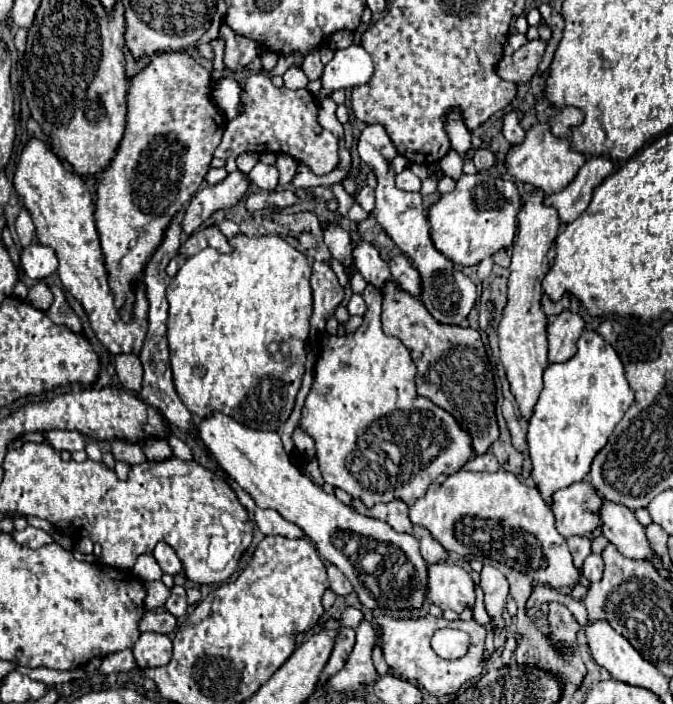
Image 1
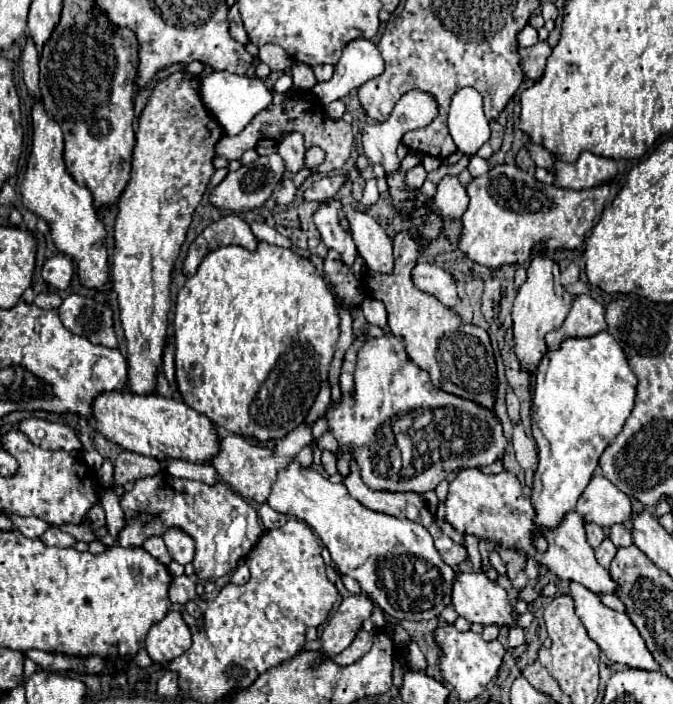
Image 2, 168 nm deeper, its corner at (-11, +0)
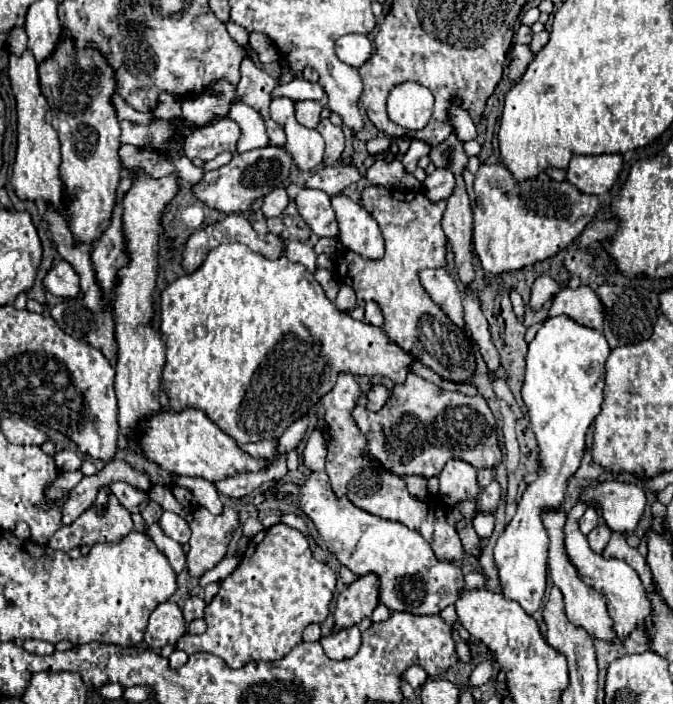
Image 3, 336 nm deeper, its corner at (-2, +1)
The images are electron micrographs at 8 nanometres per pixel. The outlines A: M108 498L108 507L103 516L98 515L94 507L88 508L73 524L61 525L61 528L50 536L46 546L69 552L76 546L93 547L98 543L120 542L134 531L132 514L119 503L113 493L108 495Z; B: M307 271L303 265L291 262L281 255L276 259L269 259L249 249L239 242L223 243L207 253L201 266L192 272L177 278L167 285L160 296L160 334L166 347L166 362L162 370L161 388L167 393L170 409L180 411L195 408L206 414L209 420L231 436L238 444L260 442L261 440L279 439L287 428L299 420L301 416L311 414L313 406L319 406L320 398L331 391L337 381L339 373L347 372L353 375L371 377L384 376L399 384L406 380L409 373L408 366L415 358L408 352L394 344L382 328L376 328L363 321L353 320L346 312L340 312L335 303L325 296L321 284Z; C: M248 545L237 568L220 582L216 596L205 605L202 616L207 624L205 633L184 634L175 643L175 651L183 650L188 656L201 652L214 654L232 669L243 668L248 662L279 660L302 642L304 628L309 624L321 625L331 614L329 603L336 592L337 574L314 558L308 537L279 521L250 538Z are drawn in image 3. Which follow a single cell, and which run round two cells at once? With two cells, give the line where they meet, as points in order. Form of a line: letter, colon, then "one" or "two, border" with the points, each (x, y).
A: one
B: one
C: one

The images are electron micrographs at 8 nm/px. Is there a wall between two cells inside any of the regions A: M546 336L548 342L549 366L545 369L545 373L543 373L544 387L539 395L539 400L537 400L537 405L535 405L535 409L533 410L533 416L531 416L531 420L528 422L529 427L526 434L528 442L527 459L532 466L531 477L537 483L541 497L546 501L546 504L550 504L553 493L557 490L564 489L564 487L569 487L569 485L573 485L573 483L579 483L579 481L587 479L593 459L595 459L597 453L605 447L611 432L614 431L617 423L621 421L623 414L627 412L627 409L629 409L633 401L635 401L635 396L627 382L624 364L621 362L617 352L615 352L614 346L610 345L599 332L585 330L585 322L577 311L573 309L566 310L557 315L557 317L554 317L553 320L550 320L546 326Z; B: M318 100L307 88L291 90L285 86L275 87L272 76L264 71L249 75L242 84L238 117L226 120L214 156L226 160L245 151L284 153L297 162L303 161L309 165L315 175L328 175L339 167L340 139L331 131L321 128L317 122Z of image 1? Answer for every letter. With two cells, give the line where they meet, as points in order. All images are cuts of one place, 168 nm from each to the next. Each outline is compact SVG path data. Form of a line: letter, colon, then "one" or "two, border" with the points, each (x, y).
A: two, border (584, 330), (575, 343), (576, 351), (573, 356), (563, 362), (549, 364)
B: one

